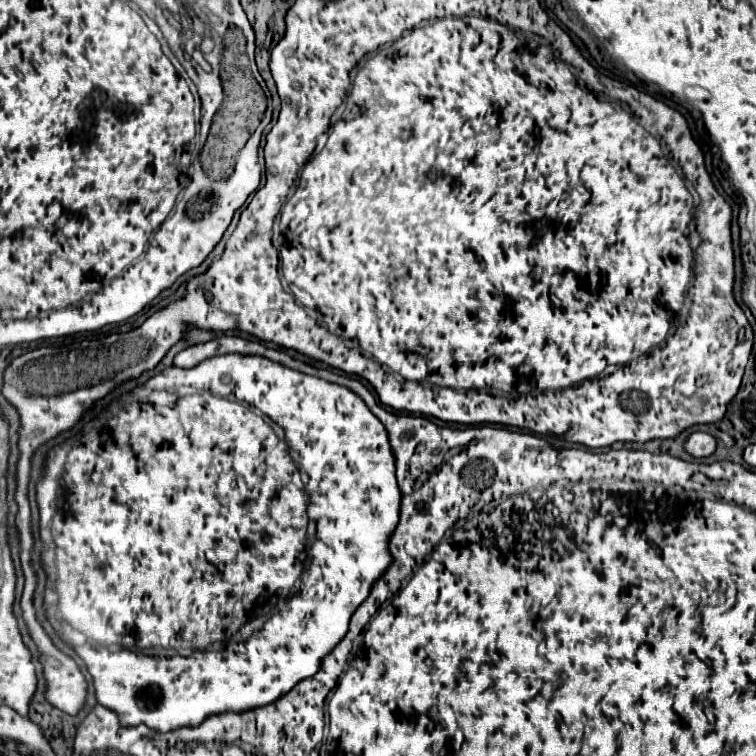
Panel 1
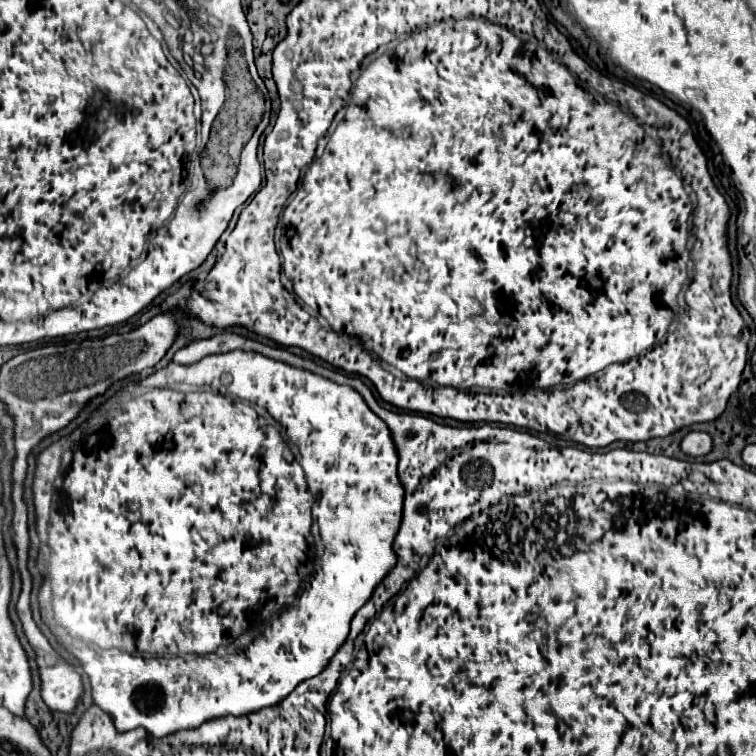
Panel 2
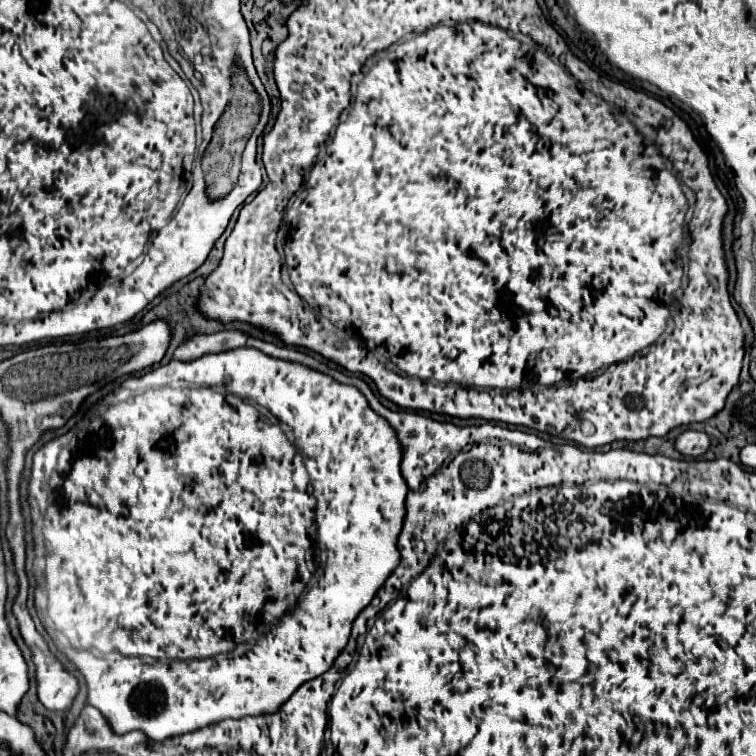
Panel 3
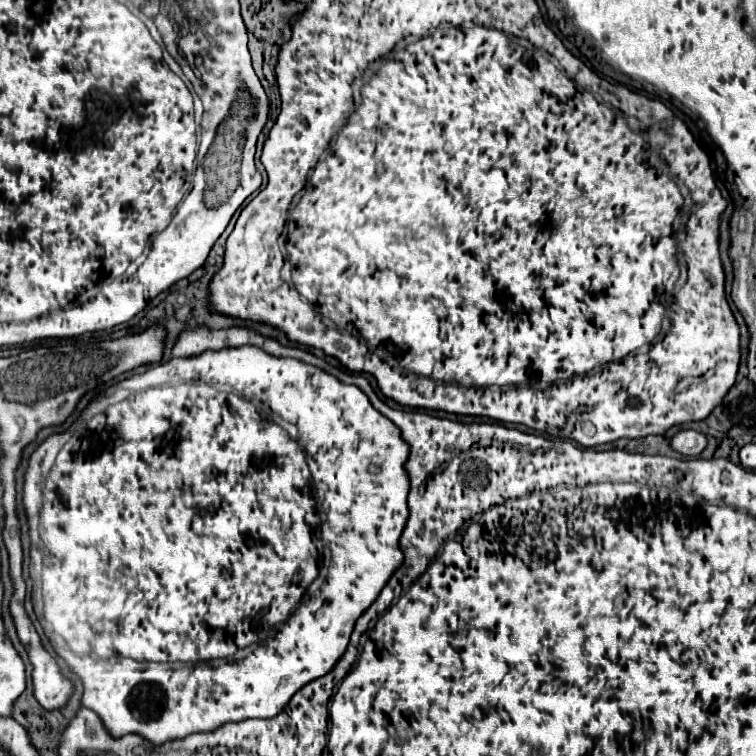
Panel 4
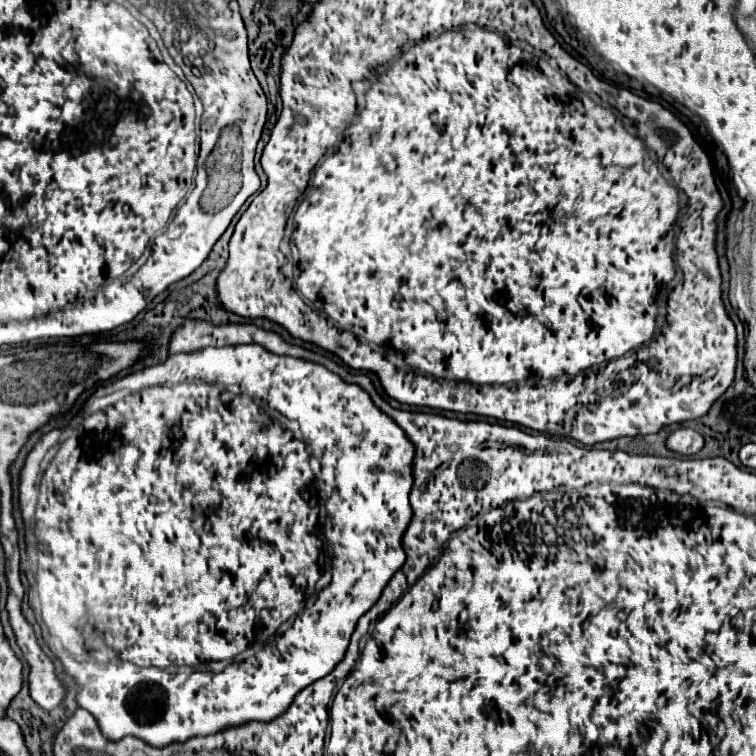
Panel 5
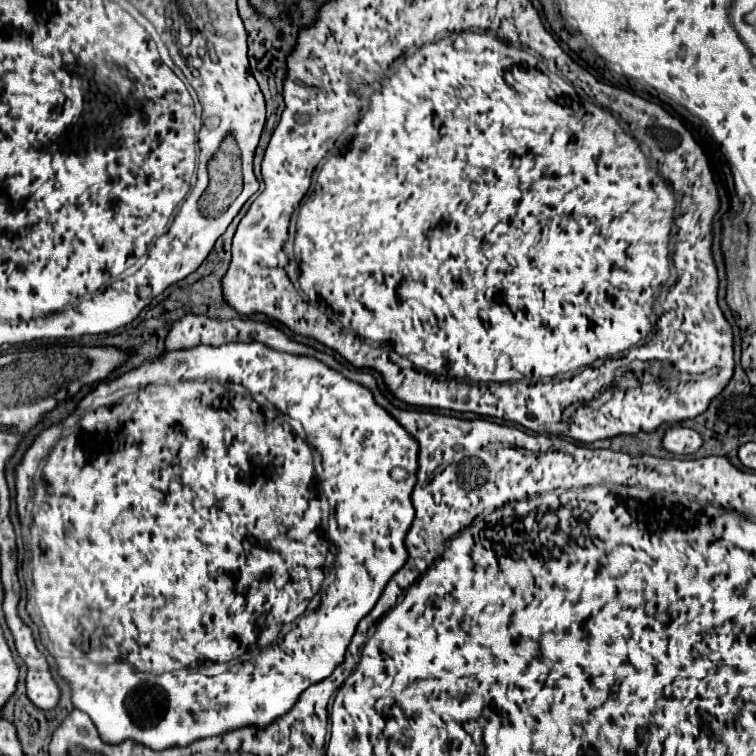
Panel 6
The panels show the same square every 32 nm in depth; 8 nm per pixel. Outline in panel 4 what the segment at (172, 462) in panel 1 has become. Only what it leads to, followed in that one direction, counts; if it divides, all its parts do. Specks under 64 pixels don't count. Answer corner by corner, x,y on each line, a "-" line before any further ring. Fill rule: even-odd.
256,346
208,350
192,358
170,358
166,364
148,368
144,374
130,376
100,392
88,404
82,416
70,426
70,430
65,433
50,434
30,454
23,486
28,512
32,512
30,506
34,501
36,501
36,510
40,509
40,526
38,526
38,516
26,514
29,527
35,528
32,533
30,530
31,541
40,530
42,564
44,564
40,574
41,586
34,586
31,592
33,608
45,636
56,653
64,658
64,662
70,666
70,670
76,676
82,678
82,684
84,684
84,694
80,698
82,706
94,710
100,716
104,730
112,738
138,734
138,736
144,736
144,740
148,740
154,746
162,746
172,740
182,740
198,732
214,732
226,722
278,716
288,706
288,700
292,700
292,696
300,688
304,688
308,682
324,676
334,668
334,664
346,652
356,620
364,614
364,608
372,606
372,600
376,600
376,596
382,592
392,572
396,572
396,568
400,568
400,564
404,562
404,554
400,550
400,532
404,532
404,524
408,522
410,484
408,484
408,474
404,472
406,462
408,462
408,444
404,444
404,438
400,436
400,428
396,428
396,424
392,424
386,416
376,412
368,396
358,386
342,384
336,376
324,372
322,368
316,368
312,364
304,364
292,358
272,356
-
252,400
260,400
262,404
270,406
276,414
280,414
284,420
294,422
298,426
300,444
304,448
296,440
292,440
282,426
266,424
266,412
264,410
260,412
252,404
-
306,454
308,454
308,460
310,458
316,460
318,472
310,474
-
47,461
49,461
49,468
-
312,476
314,476
316,496
322,502
322,512
324,512
321,524
316,498
310,486
-
45,477
46,480
44,480
-
43,480
44,486
42,486
-
320,531
324,533
323,543
332,552
328,580
320,588
320,592
312,594
308,604
300,606
302,600
308,596
308,584
312,584
318,578
320,552
316,542
320,540
-
278,626
282,626
282,630
280,634
274,634
-
252,644
260,644
260,646
246,658
232,660
232,656
238,650
244,650
-
120,654
124,654
124,658
130,658
130,660
120,658
-
94,658
108,658
108,660
94,660
-
216,658
230,658
230,660
220,668
212,668
208,662
-
168,662
172,662
172,672
150,672
150,668
154,670
158,664
168,664

